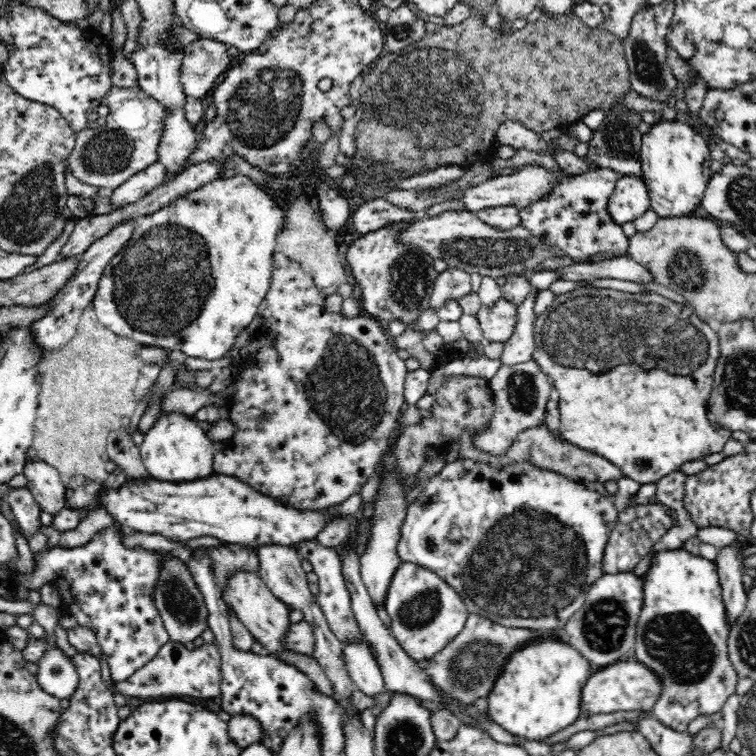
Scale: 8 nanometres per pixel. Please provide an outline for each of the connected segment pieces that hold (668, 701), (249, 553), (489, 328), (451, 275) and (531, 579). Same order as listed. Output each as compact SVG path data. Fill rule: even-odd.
M685 548L660 549L654 554L650 568L644 575L634 660L648 666L663 684L661 698L650 713L664 726L684 732L698 716L721 711L726 700L735 694L738 684L738 673L728 655L730 625L722 602L720 577L713 560L693 555Z
M224 543L224 545L206 547L205 550L207 550L207 556L213 564L214 580L222 595L226 590L228 578L234 572L243 570L244 572L257 573L260 568L258 555L251 547L236 543Z
M504 298L496 301L492 308L481 304L476 318L486 342L504 342L512 336L517 323L517 306Z
M448 266L434 282L429 308L438 310L448 300L458 300L473 293L470 274Z
M456 459L447 463L440 474L436 474L418 498L407 506L407 513L401 526L401 538L397 544L397 553L401 562L419 564L442 577L461 597L469 614L477 614L493 620L497 624L510 628L526 628L545 631L546 629L562 630L566 621L577 610L584 606L586 592L603 575L602 559L610 533L614 530L619 511L613 498L604 496L589 485L570 480L564 475L538 468L529 462L514 462L502 468L494 468L491 464L471 462L469 459Z

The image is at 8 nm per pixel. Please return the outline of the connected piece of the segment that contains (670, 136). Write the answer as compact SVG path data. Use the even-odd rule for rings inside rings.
M662 121L650 126L650 130L642 135L641 180L646 184L652 210L659 218L684 217L700 213L701 202L710 182L713 171L710 169L711 153L708 142L700 136L687 122Z

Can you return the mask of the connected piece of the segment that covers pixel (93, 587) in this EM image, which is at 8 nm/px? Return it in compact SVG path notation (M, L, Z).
M115 523L112 526L104 527L101 526L101 530L98 531L88 544L84 546L78 546L78 548L64 548L62 546L54 547L51 551L48 551L46 548L40 551L38 554L33 554L35 558L35 562L37 562L37 567L33 573L21 573L16 568L14 568L14 572L12 572L12 576L7 576L9 578L9 582L12 586L19 586L19 584L23 584L29 590L31 589L40 589L44 584L50 584L51 586L56 587L59 590L59 594L61 596L61 607L67 611L69 616L75 616L79 626L88 628L90 631L95 633L97 640L99 641L100 647L102 648L102 653L106 655L108 660L108 665L110 666L110 673L112 676L112 681L126 681L130 678L130 676L134 675L134 672L138 672L140 668L149 664L157 655L158 652L164 647L168 642L170 642L170 638L166 628L164 627L164 622L159 615L158 609L154 604L153 592L154 587L159 583L159 572L161 571L161 560L165 559L166 555L172 555L172 553L163 553L155 550L148 550L142 547L134 547L127 548L122 545L123 534L119 527L118 523Z

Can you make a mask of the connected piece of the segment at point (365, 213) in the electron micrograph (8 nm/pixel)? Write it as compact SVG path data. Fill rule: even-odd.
M380 198L356 202L350 225L364 235L385 228L387 225L414 222L420 216L417 212L405 210Z

